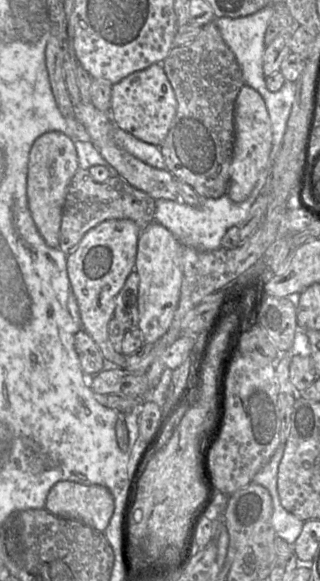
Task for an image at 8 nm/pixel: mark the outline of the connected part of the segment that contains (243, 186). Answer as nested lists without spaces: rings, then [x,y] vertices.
[[[244,85],[239,91],[234,112],[235,143],[231,163],[231,182],[228,197],[235,203],[245,201],[266,167],[273,146],[272,123],[266,103],[254,88]]]

